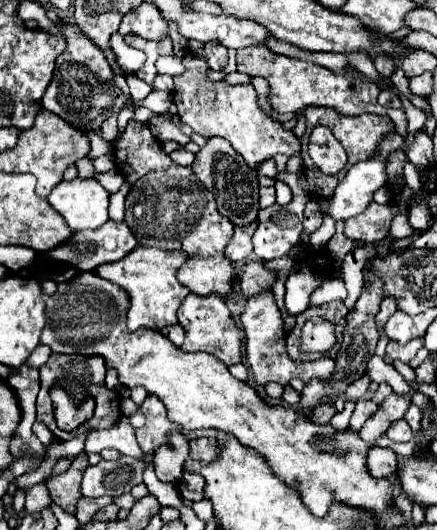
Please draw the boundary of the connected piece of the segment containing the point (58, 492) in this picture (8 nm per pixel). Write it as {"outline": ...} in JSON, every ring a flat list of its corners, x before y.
{"outline":[[81,452,73,462,71,466,63,472,63,474,57,474,57,476,51,476,45,484,51,492,51,498,55,504,59,504,65,512,73,514,75,508,77,508,77,500,81,498,81,492,79,492,79,484,81,484,81,476,85,472,85,468,89,466,87,462,87,454]]}

